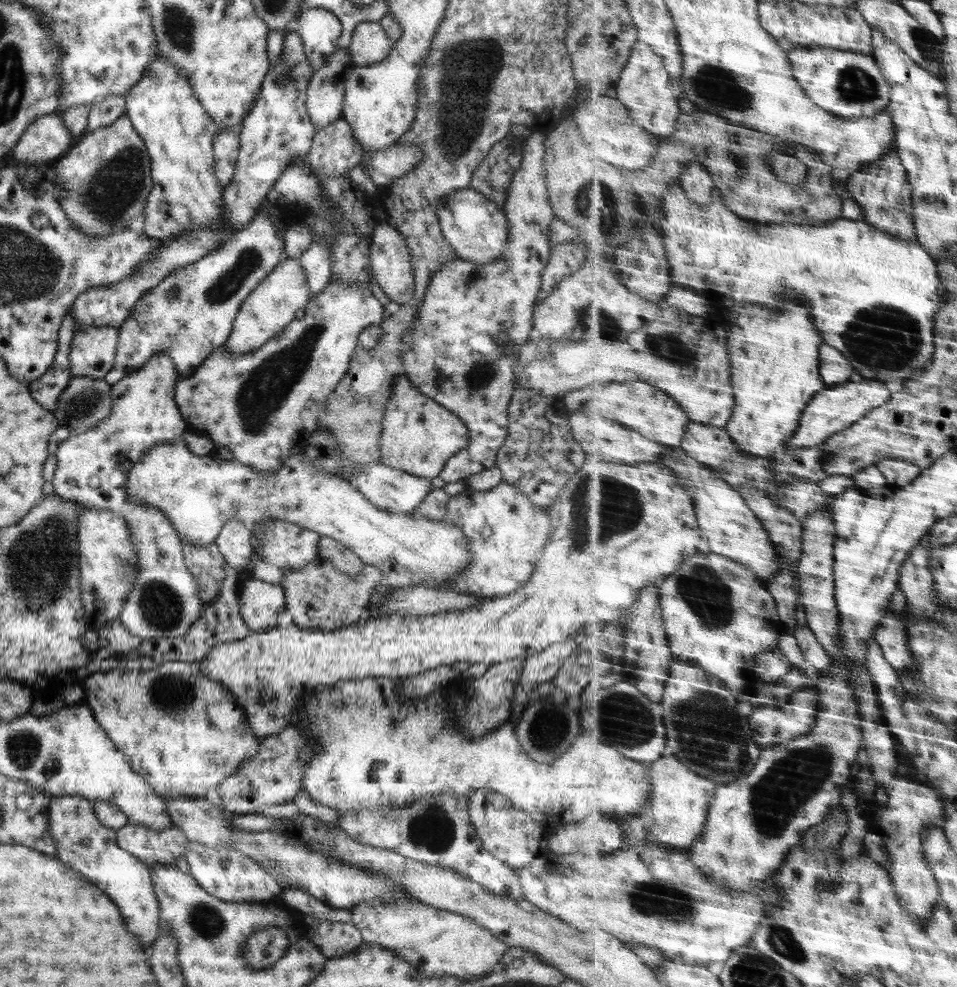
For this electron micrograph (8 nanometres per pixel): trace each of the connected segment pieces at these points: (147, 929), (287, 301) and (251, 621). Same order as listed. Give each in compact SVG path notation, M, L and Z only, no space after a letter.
M76 795L51 797L48 804L48 833L55 845L55 857L65 866L76 870L91 884L109 896L119 908L123 922L131 934L145 946L157 938L157 900L148 868L132 854L115 844L116 831L101 826L91 803Z
M285 256L239 305L231 330L222 344L224 349L236 355L258 349L294 319L295 310L304 308L309 296L309 287L298 259Z
M249 577L241 579L237 587L240 617L250 632L274 628L277 614L285 609L282 588Z

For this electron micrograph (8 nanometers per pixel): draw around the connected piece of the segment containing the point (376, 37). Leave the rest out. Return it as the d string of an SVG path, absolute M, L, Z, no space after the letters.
M365 21L355 25L347 49L352 62L363 67L378 63L387 56L391 45L378 22Z

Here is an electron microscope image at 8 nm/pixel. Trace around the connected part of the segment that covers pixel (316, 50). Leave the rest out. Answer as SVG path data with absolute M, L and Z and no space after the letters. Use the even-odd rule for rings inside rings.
M305 8L299 14L299 18L295 20L291 29L299 35L301 44L303 45L303 54L311 65L313 72L323 66L336 48L336 42L343 36L343 26L337 21L337 17L333 13L323 8Z

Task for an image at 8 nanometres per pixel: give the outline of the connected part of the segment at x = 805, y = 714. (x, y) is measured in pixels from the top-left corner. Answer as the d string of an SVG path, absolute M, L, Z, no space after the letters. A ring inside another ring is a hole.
M818 689L801 690L791 695L791 700L787 706L777 708L773 706L759 707L749 716L750 727L754 733L755 742L763 750L771 745L781 745L793 741L795 736L807 734L815 726L819 706Z

